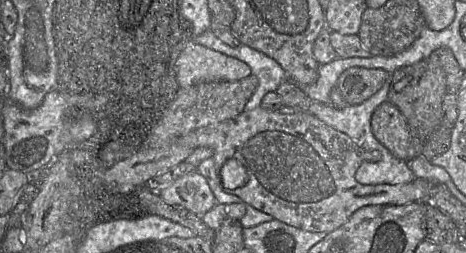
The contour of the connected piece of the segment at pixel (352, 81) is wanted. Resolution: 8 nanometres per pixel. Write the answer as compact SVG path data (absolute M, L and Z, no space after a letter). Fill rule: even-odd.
M351 67L346 69L339 76L336 88L349 106L357 105L374 93L376 93L387 80L389 73L383 69L368 69L364 67Z

